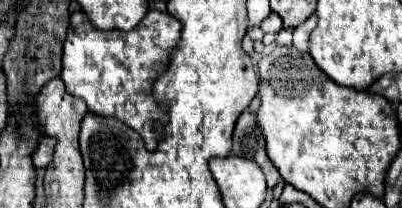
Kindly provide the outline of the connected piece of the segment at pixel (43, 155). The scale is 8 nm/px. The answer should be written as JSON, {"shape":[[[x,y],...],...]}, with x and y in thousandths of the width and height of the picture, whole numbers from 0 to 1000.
{"shape":[[[119,654],[102,659],[97,707],[82,736],[82,784],[87,784],[90,808],[112,808],[127,784],[139,688],[137,663]]]}

